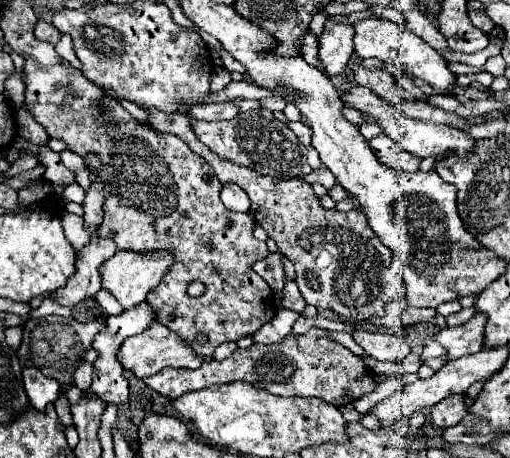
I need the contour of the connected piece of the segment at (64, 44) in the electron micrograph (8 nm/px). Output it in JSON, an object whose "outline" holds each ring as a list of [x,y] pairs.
{"outline":[[[63,34],[63,36],[61,36],[61,40],[55,44],[55,48],[57,48],[57,52],[59,52],[65,60],[73,62],[73,66],[75,66],[75,68],[81,68],[81,62],[77,60],[77,56],[75,56],[75,54],[71,54],[73,44],[71,44],[71,36],[69,36],[69,34]]]}

